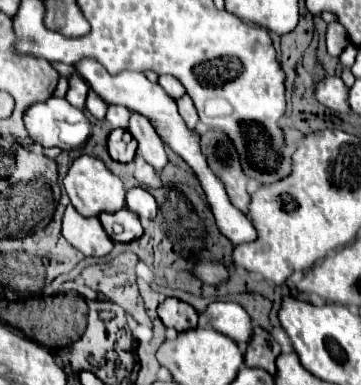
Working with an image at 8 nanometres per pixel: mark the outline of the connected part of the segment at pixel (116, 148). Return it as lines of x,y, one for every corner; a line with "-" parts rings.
114,129
108,137
108,151
114,161
130,163
136,155
136,139
124,129

